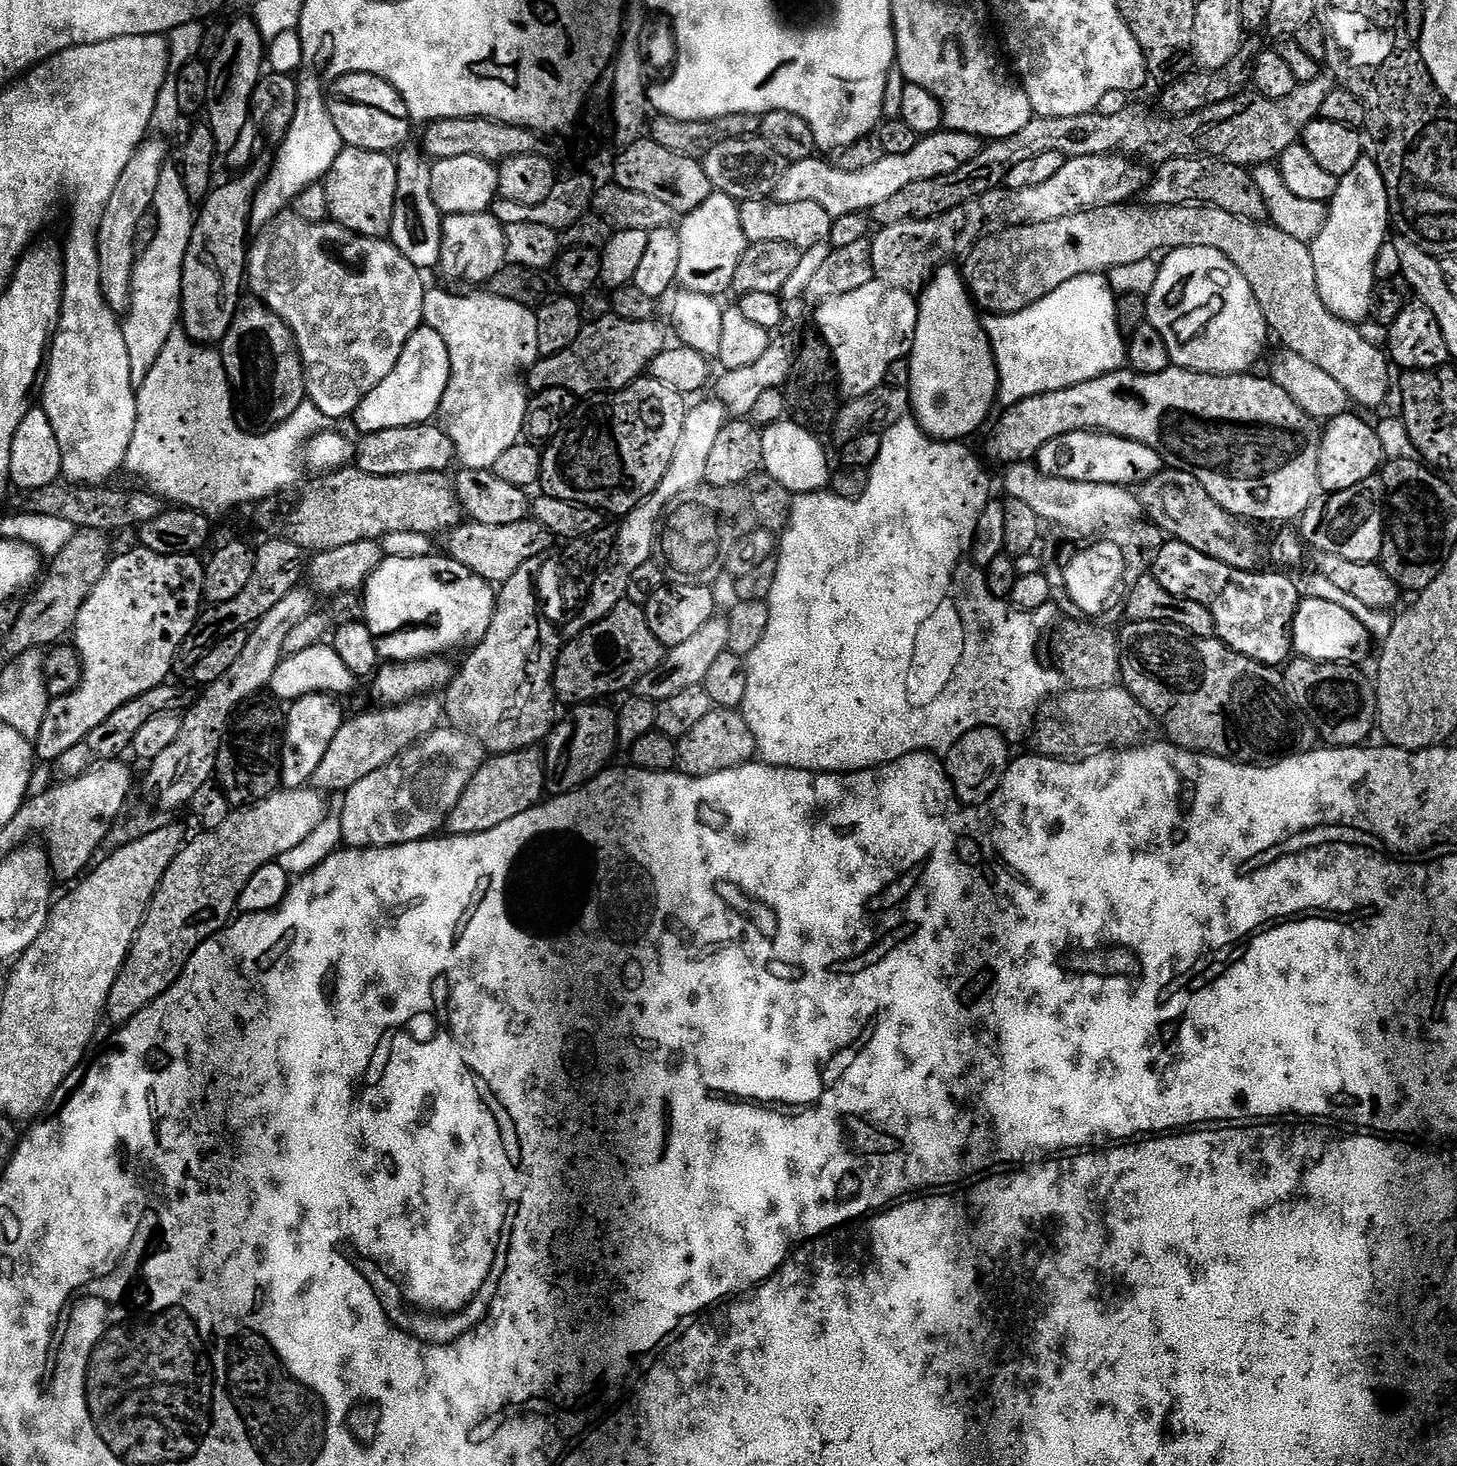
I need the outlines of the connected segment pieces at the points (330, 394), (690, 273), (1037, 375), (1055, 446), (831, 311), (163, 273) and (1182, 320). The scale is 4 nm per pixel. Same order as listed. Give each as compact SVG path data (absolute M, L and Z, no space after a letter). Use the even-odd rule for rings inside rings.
M284 224L284 232L280 232L280 240L276 240L276 248L272 248L272 287L266 290L267 307L281 316L296 335L300 354L308 353L308 364L312 364L312 392L316 392L314 400L320 400L320 411L331 417L333 421L344 420L340 412L352 416L348 408L352 408L352 404L358 404L356 396L360 396L360 388L368 388L368 384L373 384L372 380L382 382L380 376L384 376L384 372L389 372L388 368L394 370L392 360L397 360L396 352L402 354L400 340L404 340L404 336L410 339L408 328L412 328L412 324L421 327L416 323L416 304L424 304L424 296L416 296L416 292L426 291L426 288L416 288L416 276L421 269L417 267L412 271L412 280L408 280L408 276L404 276L404 280L396 280L396 276L400 276L400 268L396 268L396 264L409 263L398 248L387 239L369 238L350 231L336 232L336 228L308 228L308 224L296 224L296 228L292 228L292 224ZM396 284L400 284L400 300L404 300L404 316L396 316Z
M720 190L713 191L702 206L679 221L679 264L676 275L677 285L687 293L719 297L733 289L736 268L750 246L744 233L740 204L732 196Z
M1091 272L1068 280L1042 300L1016 313L985 315L984 329L991 338L996 366L1000 374L997 405L1005 410L1028 397L1072 388L1108 373L1125 369L1129 361L1129 343L1127 337L1122 336L1118 300L1118 293L1113 290L1111 277L1099 272ZM1026 330L1028 330L1028 342L1026 342L1026 336L1020 334ZM1038 332L1042 332L1040 338L1036 336Z
M1078 431L1046 442L1039 451L1038 464L1045 473L1064 479L1139 486L1148 483L1162 469L1159 454L1155 447L1114 433Z
M875 278L868 285L822 301L814 314L824 327L824 340L832 348L834 376L838 382L840 379L839 395L851 398L868 394L885 383L891 364L905 358L910 341L916 334L920 305L913 293Z
M168 166L161 171L156 179L154 192L156 191L156 233L148 244L148 249L141 251L136 257L136 266L132 270L132 302L127 317L132 319L132 324L123 324L128 328L128 340L126 351L130 353L130 370L132 382L139 386L150 374L150 370L158 362L160 352L156 344L164 340L164 328L172 323L172 312L182 312L176 306L176 288L183 290L183 260L186 258L188 243L190 242L194 223L194 204L184 193L184 179L180 176L179 167Z
M1206 246L1174 249L1164 257L1164 264L1162 260L1159 265L1158 278L1146 296L1146 320L1164 335L1171 365L1200 373L1251 373L1265 354L1270 338L1272 339L1272 331L1261 303L1256 298L1256 291L1239 265L1220 250Z

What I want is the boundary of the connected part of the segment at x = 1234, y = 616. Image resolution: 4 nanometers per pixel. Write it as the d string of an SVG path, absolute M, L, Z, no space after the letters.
M1250 570L1247 576L1240 576L1240 580L1236 580L1236 571L1232 572L1232 576L1224 576L1224 600L1216 600L1216 612L1220 612L1220 620L1224 620L1224 624L1220 624L1220 628L1224 628L1224 643L1235 652L1260 664L1283 665L1294 652L1292 623L1300 609L1301 599L1299 586L1280 572Z

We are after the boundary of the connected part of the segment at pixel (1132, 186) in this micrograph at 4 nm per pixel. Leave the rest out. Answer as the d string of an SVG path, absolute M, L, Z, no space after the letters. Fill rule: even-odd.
M1118 152L1068 158L1057 174L1038 186L1020 189L1001 186L992 189L979 197L984 210L985 227L990 228L1002 222L1010 228L1023 227L1025 224L1052 222L1094 209L1125 205L1133 201L1134 196L1139 197L1152 180L1150 172L1148 174L1140 168L1129 170L1127 160L1125 155Z

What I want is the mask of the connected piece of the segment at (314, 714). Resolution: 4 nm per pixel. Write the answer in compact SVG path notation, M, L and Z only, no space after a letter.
M315 692L291 701L286 708L286 719L280 745L280 783L284 788L308 786L314 772L321 765L334 734L346 719L335 695Z

